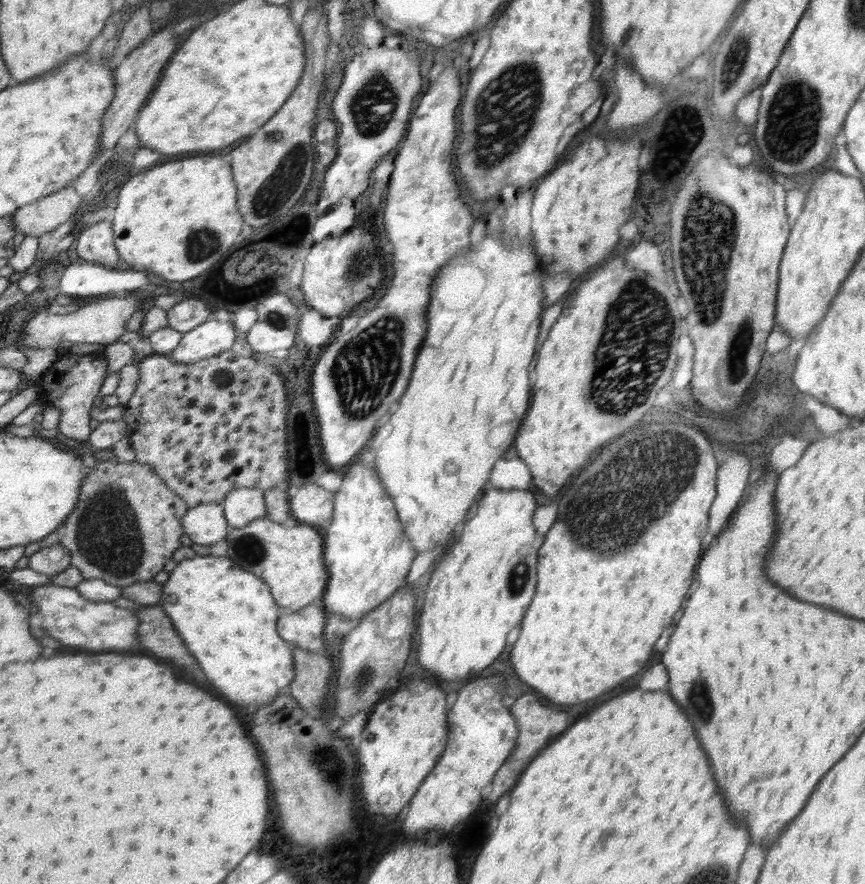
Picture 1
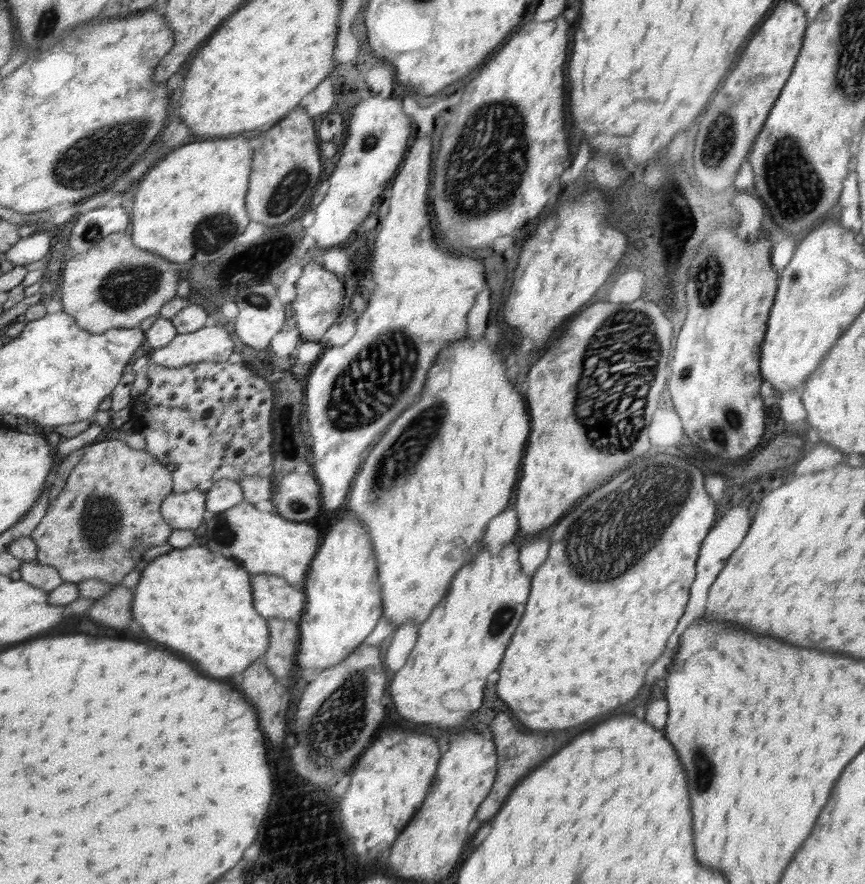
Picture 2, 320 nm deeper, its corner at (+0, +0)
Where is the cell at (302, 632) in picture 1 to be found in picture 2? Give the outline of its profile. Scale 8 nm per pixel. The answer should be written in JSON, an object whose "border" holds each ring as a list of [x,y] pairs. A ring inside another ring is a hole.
{"border":[[[251,575],[254,607],[264,618],[300,620],[306,604],[303,583],[291,585],[278,575]]]}

